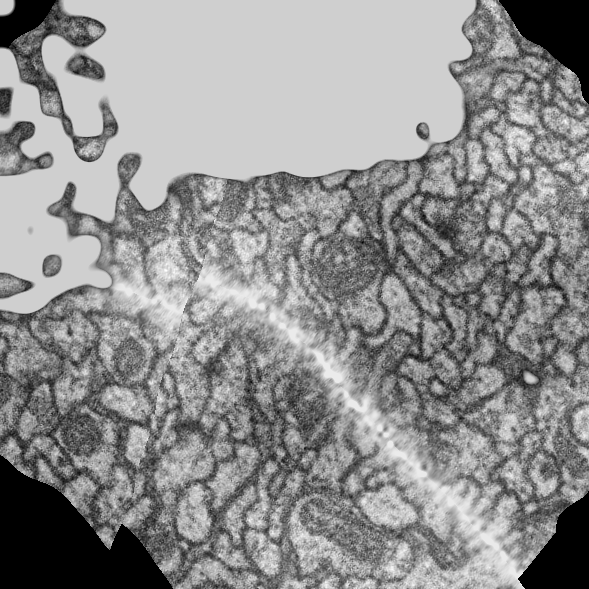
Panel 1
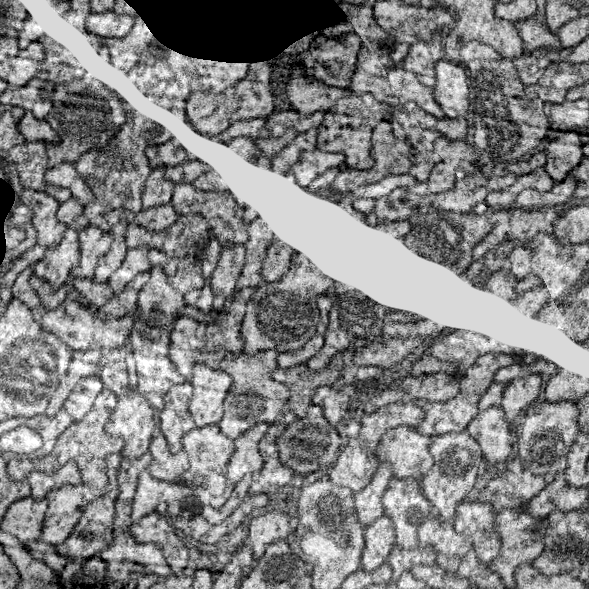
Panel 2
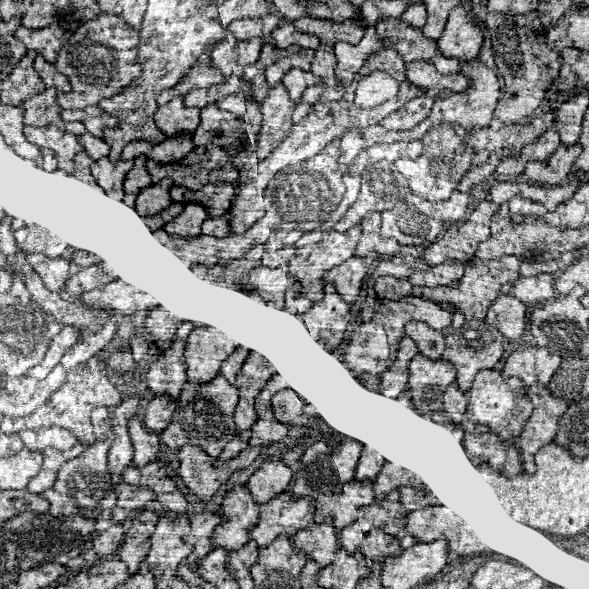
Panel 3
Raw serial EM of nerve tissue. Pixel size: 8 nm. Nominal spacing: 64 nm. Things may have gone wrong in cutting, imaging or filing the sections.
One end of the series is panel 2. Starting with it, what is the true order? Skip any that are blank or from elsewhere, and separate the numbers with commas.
2, 1, 3

